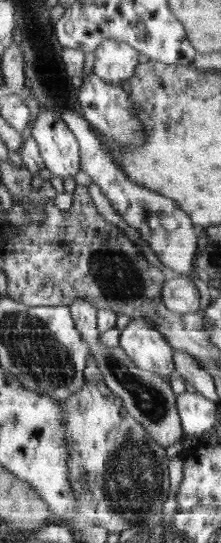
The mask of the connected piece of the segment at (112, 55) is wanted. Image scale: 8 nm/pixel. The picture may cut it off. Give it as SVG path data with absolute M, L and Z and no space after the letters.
M106 39L95 51L93 72L111 84L119 84L134 77L138 69L139 52L131 44Z

